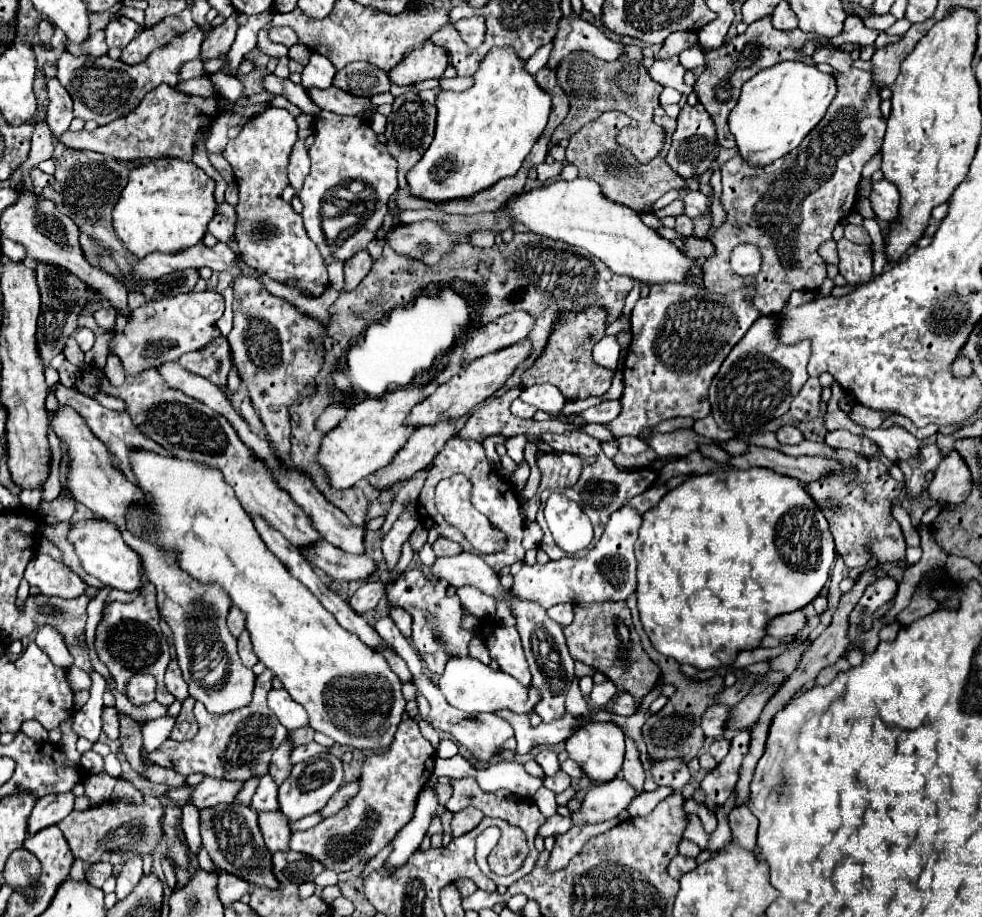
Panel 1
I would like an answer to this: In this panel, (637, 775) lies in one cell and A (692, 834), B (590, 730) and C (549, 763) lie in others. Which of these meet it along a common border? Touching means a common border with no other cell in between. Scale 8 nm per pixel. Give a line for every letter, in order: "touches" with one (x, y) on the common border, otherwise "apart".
A: apart
B: touches (624, 754)
C: apart

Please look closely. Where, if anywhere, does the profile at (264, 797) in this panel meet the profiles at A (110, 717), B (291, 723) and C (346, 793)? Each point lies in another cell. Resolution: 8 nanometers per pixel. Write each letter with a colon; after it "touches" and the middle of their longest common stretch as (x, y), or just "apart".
A: apart
B: apart
C: apart

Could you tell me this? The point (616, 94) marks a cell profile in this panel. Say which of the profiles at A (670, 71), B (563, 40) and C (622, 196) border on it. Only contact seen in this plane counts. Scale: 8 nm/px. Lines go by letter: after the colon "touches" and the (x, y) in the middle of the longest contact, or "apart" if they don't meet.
A: touches (653, 79)
B: touches (593, 55)
C: touches (600, 115)

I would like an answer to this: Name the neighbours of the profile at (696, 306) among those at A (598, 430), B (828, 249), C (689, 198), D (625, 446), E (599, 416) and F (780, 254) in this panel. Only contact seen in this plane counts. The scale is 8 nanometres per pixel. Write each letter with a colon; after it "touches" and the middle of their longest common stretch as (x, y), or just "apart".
A: touches (610, 430)
B: apart
C: apart
D: touches (628, 435)
E: touches (619, 413)
F: touches (737, 289)

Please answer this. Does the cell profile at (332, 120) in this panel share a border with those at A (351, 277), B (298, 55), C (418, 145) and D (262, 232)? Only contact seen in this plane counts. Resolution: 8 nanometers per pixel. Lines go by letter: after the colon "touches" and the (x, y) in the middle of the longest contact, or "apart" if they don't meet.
A: touches (354, 254)
B: apart
C: touches (396, 163)
D: touches (312, 240)

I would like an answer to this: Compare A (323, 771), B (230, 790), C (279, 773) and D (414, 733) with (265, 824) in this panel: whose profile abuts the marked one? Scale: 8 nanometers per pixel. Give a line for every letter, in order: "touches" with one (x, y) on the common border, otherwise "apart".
A: touches (283, 814)
B: apart
C: apart
D: touches (288, 840)

